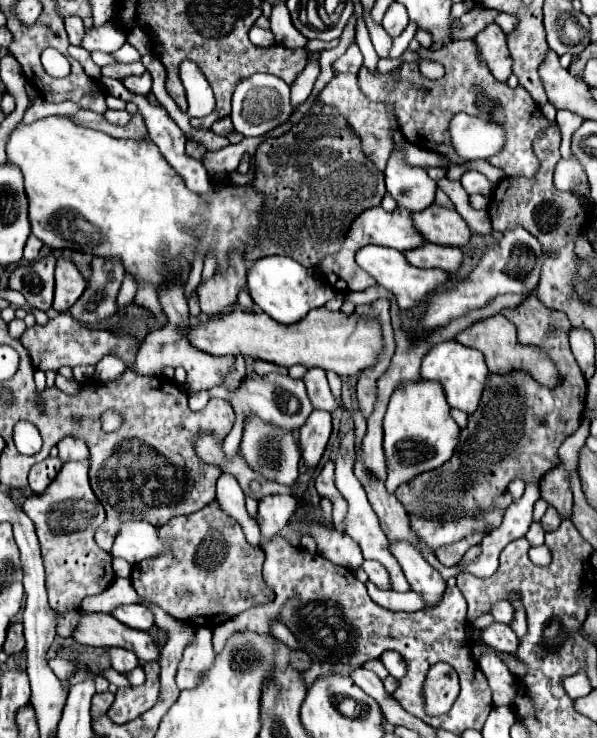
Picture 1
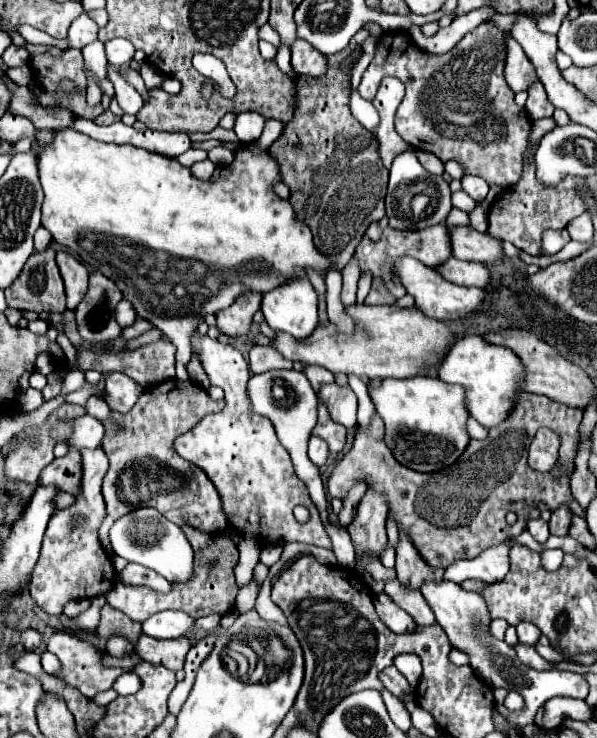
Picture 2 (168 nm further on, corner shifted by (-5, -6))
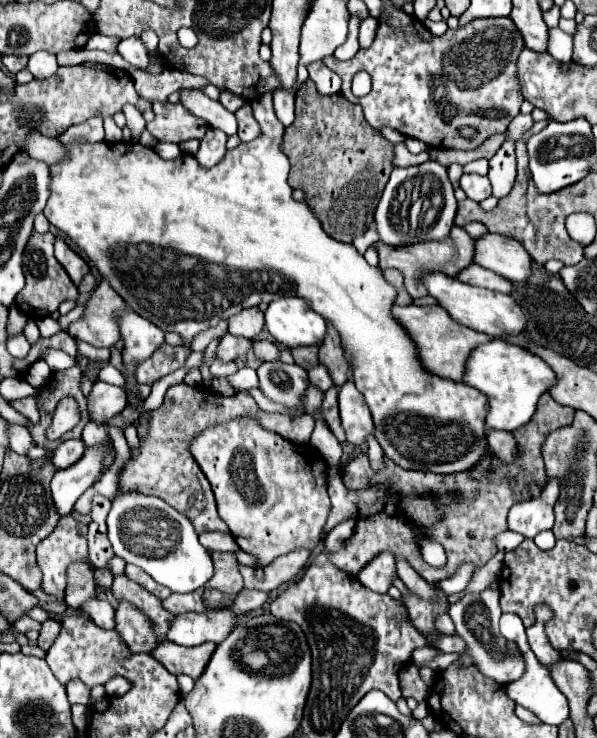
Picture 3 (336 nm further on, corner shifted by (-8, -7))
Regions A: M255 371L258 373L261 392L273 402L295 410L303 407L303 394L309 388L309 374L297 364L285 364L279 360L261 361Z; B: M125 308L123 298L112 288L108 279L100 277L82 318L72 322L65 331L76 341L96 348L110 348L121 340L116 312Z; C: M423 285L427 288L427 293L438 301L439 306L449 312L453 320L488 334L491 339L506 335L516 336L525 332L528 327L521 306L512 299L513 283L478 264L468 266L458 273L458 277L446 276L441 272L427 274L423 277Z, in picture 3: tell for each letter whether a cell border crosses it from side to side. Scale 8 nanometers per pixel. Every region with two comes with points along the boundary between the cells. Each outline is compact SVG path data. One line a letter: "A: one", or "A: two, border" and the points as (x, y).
A: one
B: one
C: two, border (456, 277), (468, 284), (510, 294)

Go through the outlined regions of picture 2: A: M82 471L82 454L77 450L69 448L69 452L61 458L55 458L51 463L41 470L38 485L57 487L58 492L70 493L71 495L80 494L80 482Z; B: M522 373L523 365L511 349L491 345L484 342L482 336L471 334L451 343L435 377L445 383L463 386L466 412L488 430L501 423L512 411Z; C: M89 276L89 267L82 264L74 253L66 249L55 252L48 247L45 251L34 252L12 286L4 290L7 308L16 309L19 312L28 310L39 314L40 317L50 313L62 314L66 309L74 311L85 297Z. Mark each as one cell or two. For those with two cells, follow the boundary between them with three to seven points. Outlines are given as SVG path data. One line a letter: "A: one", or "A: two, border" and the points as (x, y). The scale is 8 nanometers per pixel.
A: one
B: one
C: two, border (56, 252), (55, 261), (63, 282), (66, 308)

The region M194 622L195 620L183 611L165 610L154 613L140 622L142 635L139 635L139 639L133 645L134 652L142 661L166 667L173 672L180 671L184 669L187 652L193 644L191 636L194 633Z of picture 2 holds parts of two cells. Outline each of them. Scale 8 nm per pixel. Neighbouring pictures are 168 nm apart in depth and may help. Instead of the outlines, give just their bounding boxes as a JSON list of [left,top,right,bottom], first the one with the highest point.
[[140,610,195,639],[133,634,193,672]]

